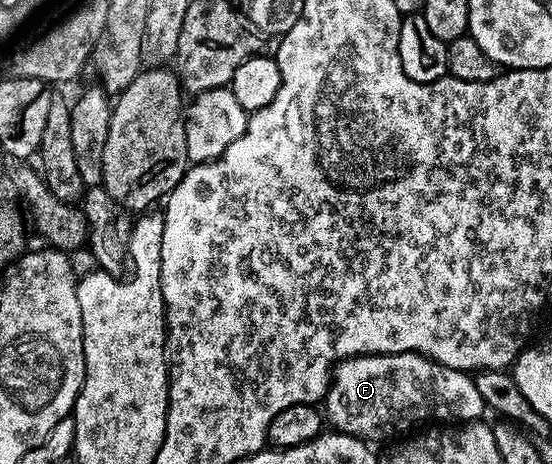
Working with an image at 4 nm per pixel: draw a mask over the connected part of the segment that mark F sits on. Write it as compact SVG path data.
M364 354L361 358L348 358L340 362L332 372L332 384L322 406L333 431L349 434L369 444L384 442L387 438L399 439L416 428L411 426L427 418L432 424L463 424L483 419L486 414L475 377L469 371L446 368L420 354Z

